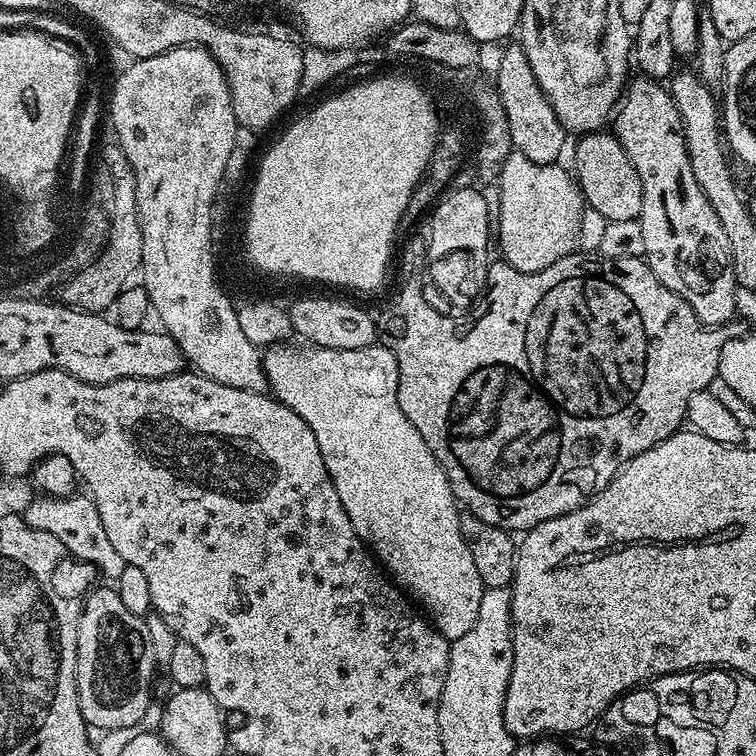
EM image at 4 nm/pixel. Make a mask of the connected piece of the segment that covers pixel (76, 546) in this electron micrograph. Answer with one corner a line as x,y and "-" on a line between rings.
73,494
54,500
51,498
39,498
32,500
22,509
24,520
34,530
46,530
46,534
54,534
62,546
75,556
77,560
84,560
95,566
97,573
108,575
108,580
115,582
118,574
122,574
125,563
122,554
114,550
110,538
106,535
106,529
102,527
102,518
98,518
98,506
87,494

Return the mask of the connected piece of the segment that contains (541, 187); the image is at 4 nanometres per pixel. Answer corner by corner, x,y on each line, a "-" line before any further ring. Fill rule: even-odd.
515,150
511,152
503,165
498,177
498,183
501,188
501,198
498,201
498,207
500,207
500,216
498,212
498,236
500,232
500,252
504,255
501,256
503,263
514,266
514,270
518,270
519,272
541,272
542,270
546,270
546,266
558,262
563,256
573,255
574,249
577,247
580,234
580,212
578,211
578,207
576,208
576,200
578,204
580,196
579,189
573,175
569,171
567,173
561,166
559,163
540,164
530,162
525,155

